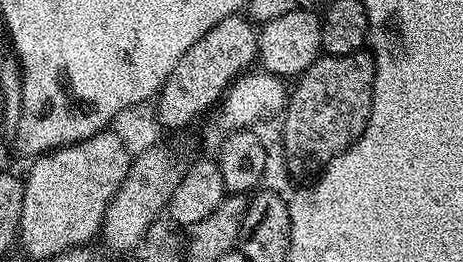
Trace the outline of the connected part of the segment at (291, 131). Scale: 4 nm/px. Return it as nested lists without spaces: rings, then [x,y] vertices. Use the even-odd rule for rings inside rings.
[[[362,48],[346,55],[323,53],[300,75],[293,86],[286,99],[285,109],[280,114],[282,154],[292,173],[314,176],[325,170],[326,165],[340,152],[347,150],[362,135],[368,124],[374,91],[374,55]]]

